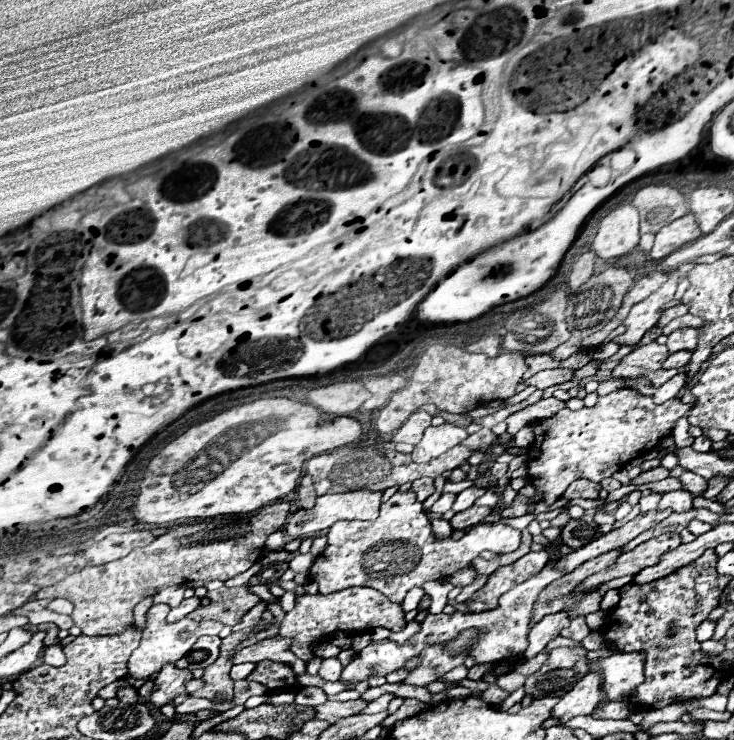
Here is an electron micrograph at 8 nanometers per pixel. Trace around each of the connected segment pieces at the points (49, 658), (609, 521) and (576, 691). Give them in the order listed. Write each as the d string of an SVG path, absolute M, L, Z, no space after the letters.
M59 644L57 646L49 646L49 648L45 648L43 660L49 666L63 666L65 664L65 654L63 654L63 650L61 650Z
M599 510L599 512L593 516L593 520L599 524L599 528L601 528L601 532L603 532L603 534L607 534L609 530L613 530L613 524L615 524L615 516L613 516L611 512Z
M595 672L585 674L553 708L551 716L559 724L567 724L573 716L591 714L593 708L603 700L601 692L601 678Z

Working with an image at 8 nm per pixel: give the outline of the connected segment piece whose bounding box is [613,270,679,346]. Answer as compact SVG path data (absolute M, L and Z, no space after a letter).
M671 270L669 272L669 278L667 282L655 290L651 296L647 296L645 300L637 302L631 306L631 312L629 316L623 320L623 326L627 328L621 336L613 338L613 342L617 344L631 344L631 346L637 346L639 340L643 338L643 334L647 330L651 330L657 320L661 318L661 308L665 302L671 302L673 296L675 296L675 290L677 290L677 282L679 282L679 272L677 270Z

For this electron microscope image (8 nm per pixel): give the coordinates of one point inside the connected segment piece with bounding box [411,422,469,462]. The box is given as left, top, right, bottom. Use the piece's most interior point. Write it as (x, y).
(438, 439)

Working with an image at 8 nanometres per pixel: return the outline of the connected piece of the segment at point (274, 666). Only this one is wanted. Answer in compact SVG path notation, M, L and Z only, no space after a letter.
M263 660L255 664L255 670L247 676L247 680L265 684L269 690L283 690L295 684L295 672L291 670L289 664Z

